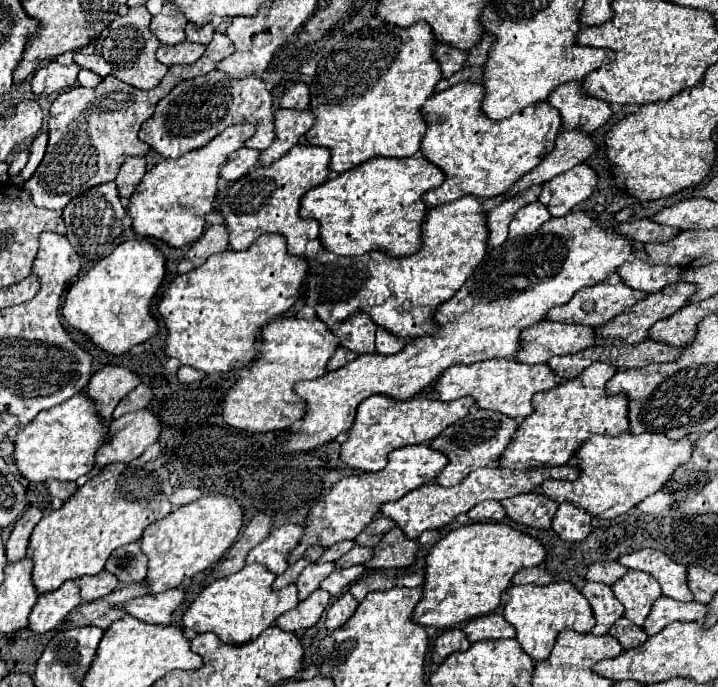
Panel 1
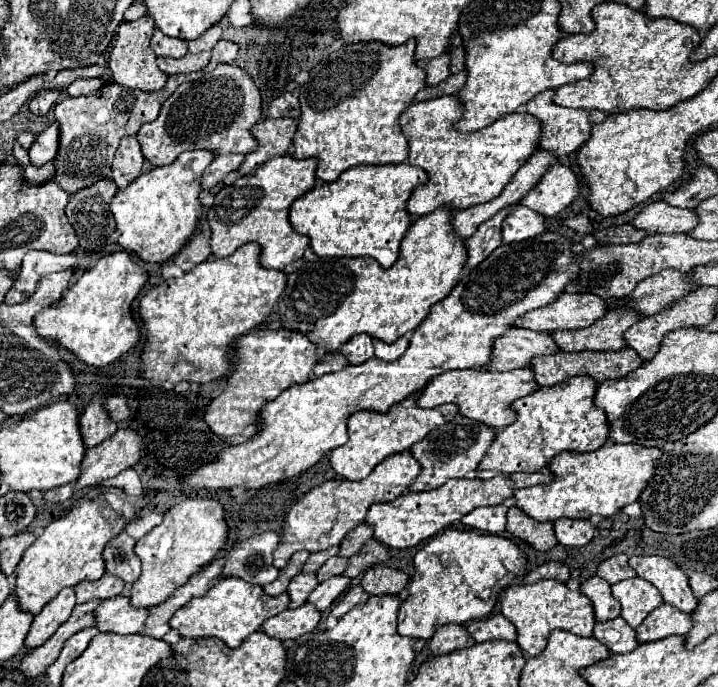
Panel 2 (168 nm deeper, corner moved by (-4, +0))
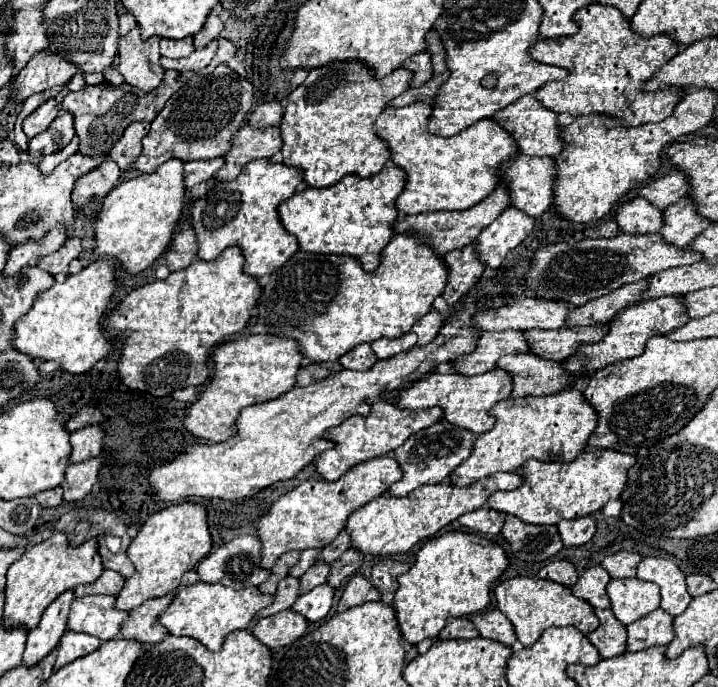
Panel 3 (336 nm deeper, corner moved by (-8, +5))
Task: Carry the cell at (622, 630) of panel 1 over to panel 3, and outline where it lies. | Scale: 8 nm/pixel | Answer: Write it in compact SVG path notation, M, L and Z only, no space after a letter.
M594 610L600 620L598 630L588 634L588 640L596 646L602 658L612 658L624 652L626 644L626 626L622 626L610 610Z

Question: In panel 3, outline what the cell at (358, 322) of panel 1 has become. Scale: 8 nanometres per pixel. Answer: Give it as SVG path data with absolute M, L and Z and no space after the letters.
M360 344L358 348L350 350L346 356L342 356L340 364L346 370L370 370L376 362L376 356L370 348L370 344Z

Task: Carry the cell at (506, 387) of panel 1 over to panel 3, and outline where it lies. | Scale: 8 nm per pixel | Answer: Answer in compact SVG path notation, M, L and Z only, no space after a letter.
M490 370L480 376L466 376L466 378L456 372L452 372L452 374L430 372L424 378L416 380L410 388L402 390L398 394L396 406L410 408L410 410L440 406L444 410L442 418L448 420L450 424L470 430L474 434L484 434L494 426L494 418L488 414L490 408L496 402L506 400L508 396L510 396L510 376L506 376L506 372L502 372L502 370Z

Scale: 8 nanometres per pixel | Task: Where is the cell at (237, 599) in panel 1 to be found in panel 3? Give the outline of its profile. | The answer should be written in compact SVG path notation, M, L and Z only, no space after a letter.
M196 582L192 586L180 586L176 590L170 606L158 616L158 622L174 636L190 636L202 642L208 650L220 650L226 634L244 630L258 610L270 606L270 600L272 596L262 594L256 586L234 590L222 588L222 584Z

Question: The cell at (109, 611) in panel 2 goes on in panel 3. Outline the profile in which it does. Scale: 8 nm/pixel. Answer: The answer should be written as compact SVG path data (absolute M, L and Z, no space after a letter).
M84 596L74 598L70 604L70 614L66 628L72 632L84 632L100 638L102 642L118 636L122 620L128 612L114 608L114 596Z

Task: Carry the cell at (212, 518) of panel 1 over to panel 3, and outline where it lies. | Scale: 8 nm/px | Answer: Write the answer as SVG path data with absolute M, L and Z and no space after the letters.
M182 502L172 504L156 514L152 514L140 528L138 536L130 542L126 556L132 560L136 572L126 578L122 590L116 594L114 608L130 612L142 602L160 598L180 586L182 576L194 570L202 558L212 548L212 538L206 524L206 508L202 504Z

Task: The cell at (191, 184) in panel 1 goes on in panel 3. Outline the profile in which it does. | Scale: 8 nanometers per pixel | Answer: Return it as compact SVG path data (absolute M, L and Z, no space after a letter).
M168 160L158 166L156 172L124 180L108 192L94 224L96 256L108 256L116 260L118 266L128 274L138 274L156 262L156 258L168 248L184 208L182 166L184 164L180 160Z

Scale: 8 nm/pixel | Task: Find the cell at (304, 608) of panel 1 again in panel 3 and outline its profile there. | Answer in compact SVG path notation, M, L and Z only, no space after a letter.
M284 610L278 614L272 614L268 618L262 618L254 628L252 634L270 650L288 646L292 642L296 642L304 630L306 630L308 622L302 620L302 616L298 616L292 610Z

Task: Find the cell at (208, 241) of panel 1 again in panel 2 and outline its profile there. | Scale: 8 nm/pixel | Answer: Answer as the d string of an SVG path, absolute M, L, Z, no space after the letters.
M200 231L196 233L188 245L182 247L182 251L176 255L174 263L178 267L182 267L184 271L190 271L192 267L196 267L198 263L204 263L212 257L212 249L210 249L210 231Z

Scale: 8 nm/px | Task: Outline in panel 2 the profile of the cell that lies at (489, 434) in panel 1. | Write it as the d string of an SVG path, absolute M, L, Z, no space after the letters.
M464 415L454 417L454 421L448 421L446 425L434 429L434 433L428 433L426 439L418 441L410 453L420 461L422 473L418 475L418 481L410 487L410 491L430 491L444 485L448 479L454 477L472 477L474 469L478 469L482 457L486 457L488 447L492 445L496 437L496 429L488 427L480 421L472 421Z

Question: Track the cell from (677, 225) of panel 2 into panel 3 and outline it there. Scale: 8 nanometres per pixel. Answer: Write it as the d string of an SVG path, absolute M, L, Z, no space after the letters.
M632 198L616 208L616 222L620 234L654 234L662 226L662 210L642 198Z

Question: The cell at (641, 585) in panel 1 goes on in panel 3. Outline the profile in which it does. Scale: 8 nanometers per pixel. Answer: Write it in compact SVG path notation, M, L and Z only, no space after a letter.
M638 578L610 580L606 594L610 598L610 610L622 624L640 620L658 608L658 588Z

